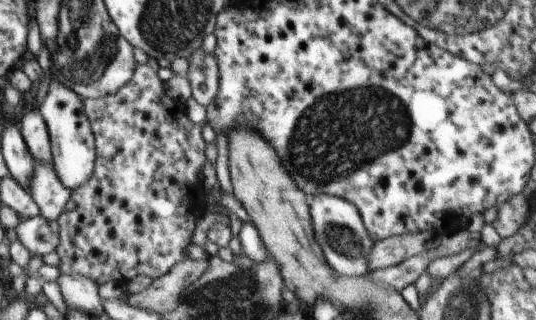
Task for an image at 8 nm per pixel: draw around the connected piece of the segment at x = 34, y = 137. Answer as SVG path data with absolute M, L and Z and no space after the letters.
M30 110L19 117L20 134L32 158L39 162L51 162L51 146L47 124L39 110Z

